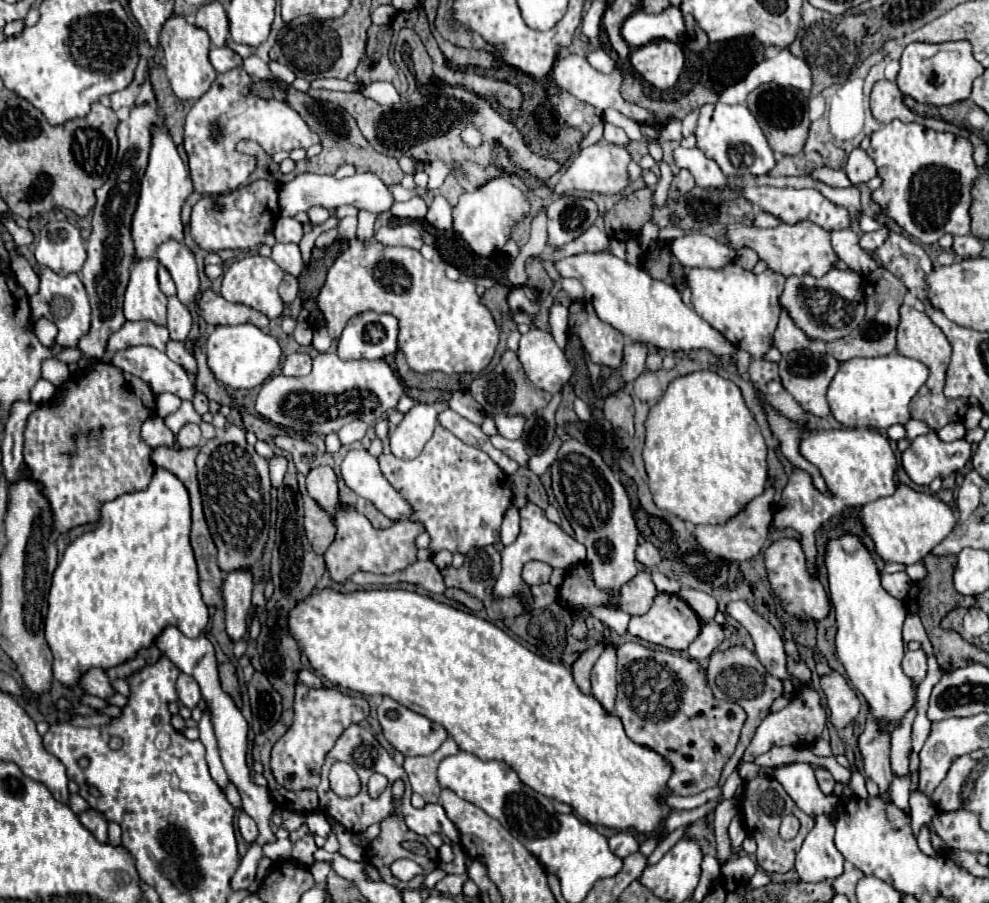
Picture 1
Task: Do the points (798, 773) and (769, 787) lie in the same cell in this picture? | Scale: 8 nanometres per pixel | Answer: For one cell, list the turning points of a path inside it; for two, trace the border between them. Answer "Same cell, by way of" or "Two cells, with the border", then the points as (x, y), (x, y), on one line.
Two cells, with the border (771, 775), (774, 776), (774, 779), (778, 780), (778, 783), (782, 785), (784, 791), (792, 798), (792, 801), (794, 801), (800, 811), (814, 817)

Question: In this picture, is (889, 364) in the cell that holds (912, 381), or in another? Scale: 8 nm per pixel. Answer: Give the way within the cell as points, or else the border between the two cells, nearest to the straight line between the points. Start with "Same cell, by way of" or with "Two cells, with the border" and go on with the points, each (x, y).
Same cell, by way of (901, 370)

